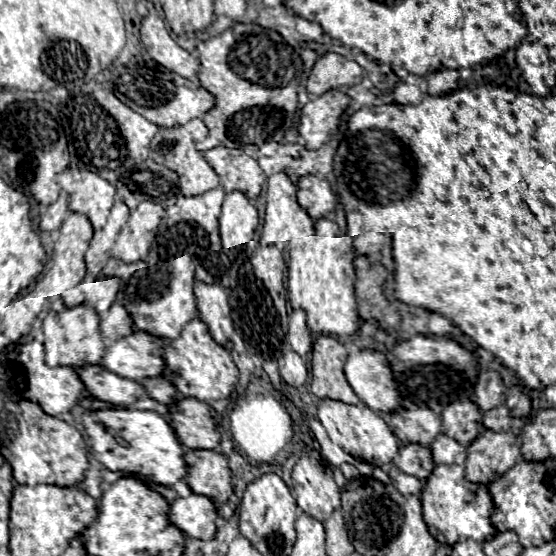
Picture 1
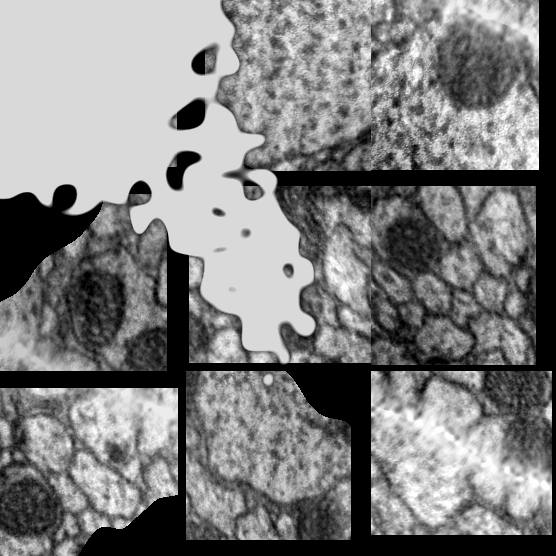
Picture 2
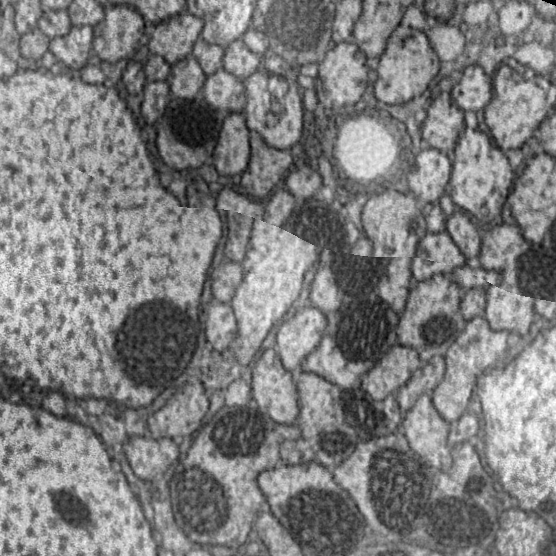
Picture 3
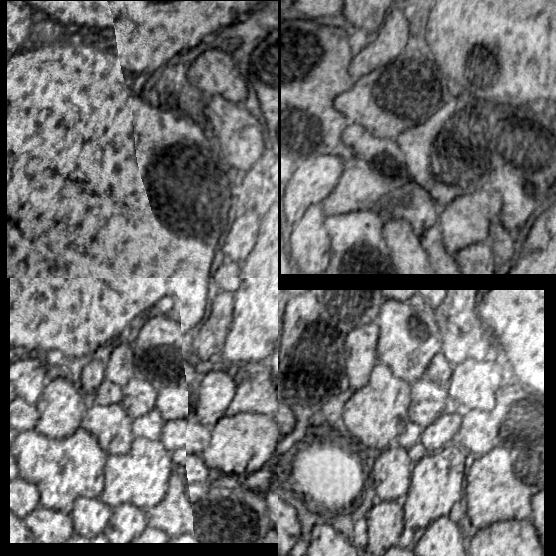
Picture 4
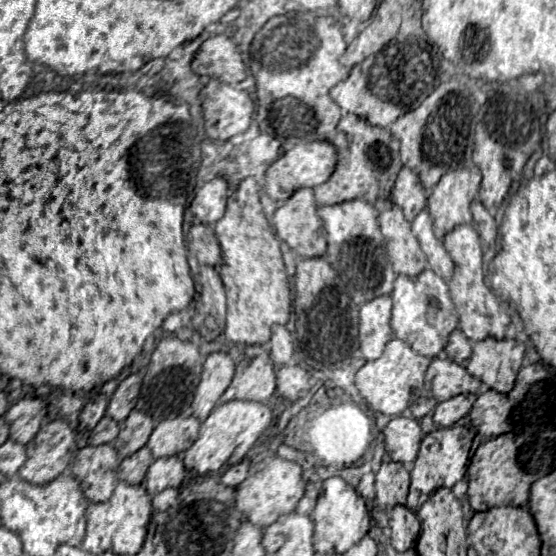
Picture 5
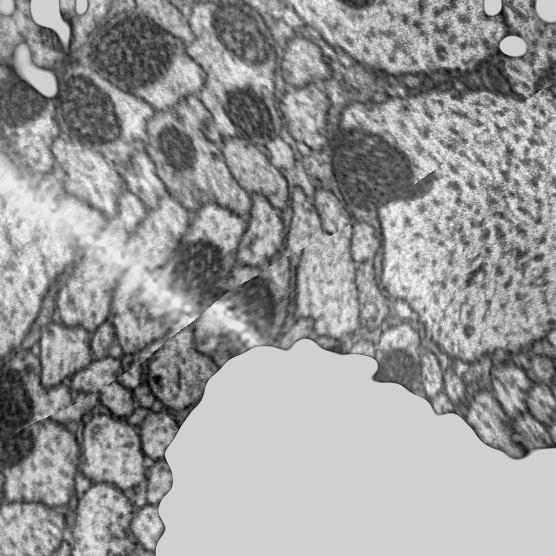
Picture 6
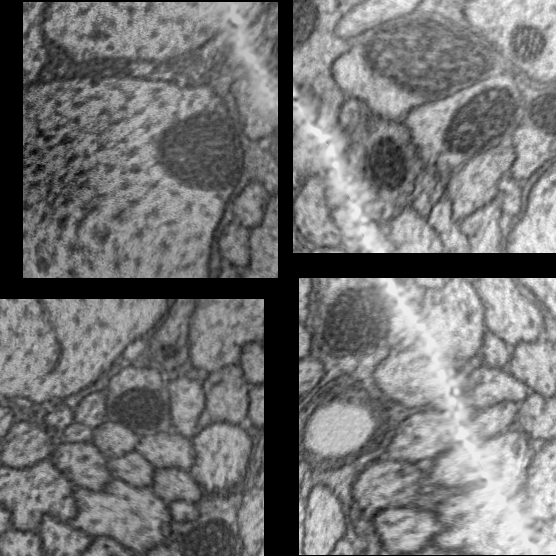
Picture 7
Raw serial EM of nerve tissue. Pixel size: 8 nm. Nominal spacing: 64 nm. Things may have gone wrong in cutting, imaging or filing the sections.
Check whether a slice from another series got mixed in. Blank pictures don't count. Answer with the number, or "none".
none

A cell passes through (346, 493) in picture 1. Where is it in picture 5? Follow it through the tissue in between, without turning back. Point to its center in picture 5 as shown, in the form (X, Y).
(183, 543)

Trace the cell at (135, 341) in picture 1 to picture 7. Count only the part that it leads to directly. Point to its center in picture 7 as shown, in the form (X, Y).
(489, 387)

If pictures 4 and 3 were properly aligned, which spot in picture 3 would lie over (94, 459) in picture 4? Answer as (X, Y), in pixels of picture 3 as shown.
(175, 0)

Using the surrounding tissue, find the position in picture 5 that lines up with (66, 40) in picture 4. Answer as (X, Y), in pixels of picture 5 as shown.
(64, 88)

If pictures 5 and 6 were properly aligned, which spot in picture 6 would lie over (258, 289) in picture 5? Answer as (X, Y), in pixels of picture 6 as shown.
(328, 282)

